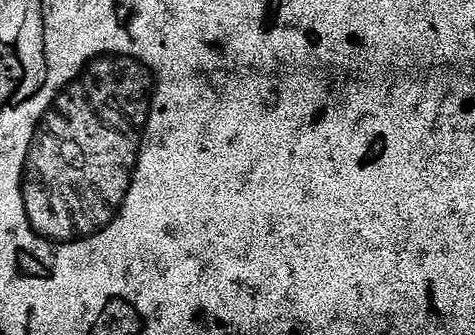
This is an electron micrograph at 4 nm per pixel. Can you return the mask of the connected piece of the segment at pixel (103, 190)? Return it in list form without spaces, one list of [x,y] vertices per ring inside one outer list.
[[[126,51],[90,55],[58,91],[50,91],[42,115],[34,119],[34,131],[30,131],[30,143],[26,143],[26,155],[22,155],[22,171],[18,171],[22,215],[26,215],[26,227],[30,227],[30,235],[38,243],[46,243],[46,247],[78,247],[78,243],[90,243],[90,239],[106,235],[122,219],[122,211],[130,203],[130,191],[134,191],[132,183],[138,183],[138,171],[142,171],[154,103],[158,103],[158,71],[146,59],[126,55]]]

